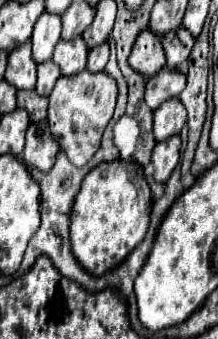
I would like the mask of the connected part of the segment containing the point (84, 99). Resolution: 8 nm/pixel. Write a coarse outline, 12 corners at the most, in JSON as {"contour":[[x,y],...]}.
{"contour":[[84,70],[58,78],[48,124],[82,168],[114,116],[116,80]]}

